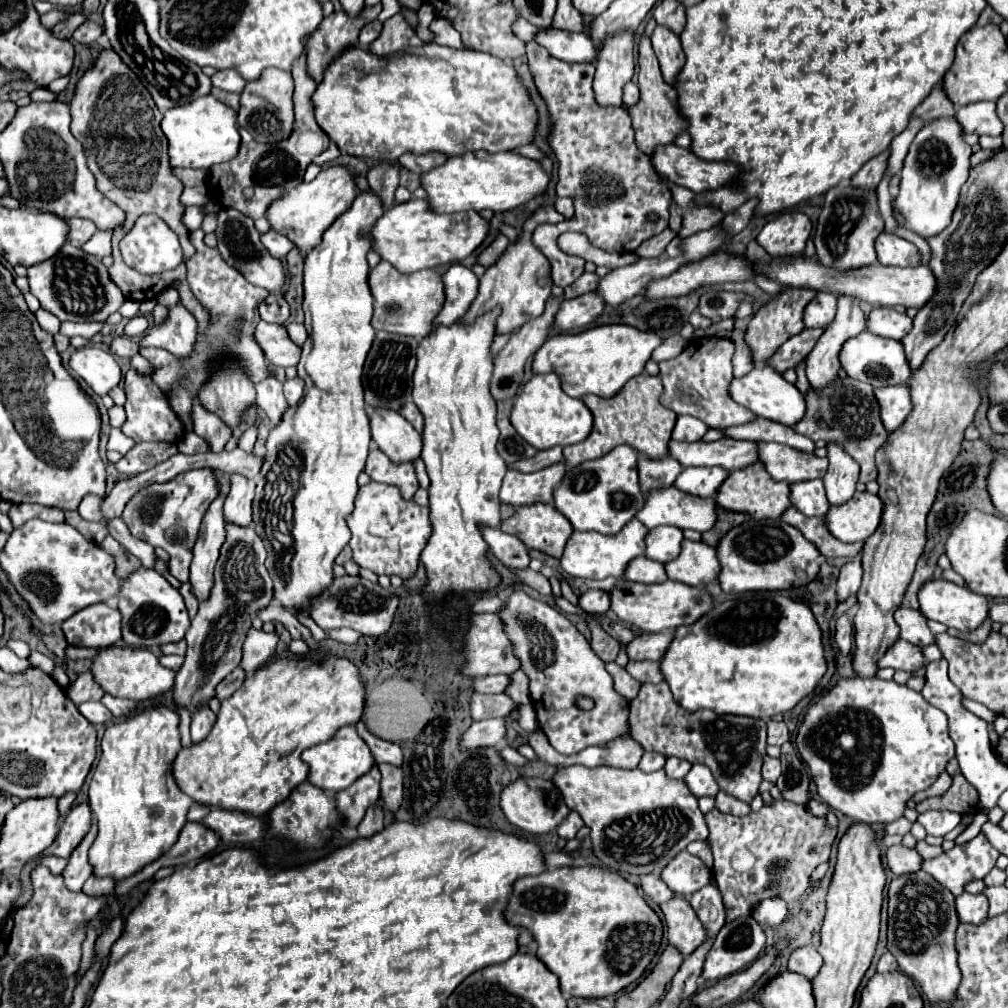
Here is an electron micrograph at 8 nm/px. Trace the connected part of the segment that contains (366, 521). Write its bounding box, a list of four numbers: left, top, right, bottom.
[346,482,432,580]

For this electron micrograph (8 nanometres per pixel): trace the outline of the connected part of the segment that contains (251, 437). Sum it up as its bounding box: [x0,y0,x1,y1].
[238,427,258,453]

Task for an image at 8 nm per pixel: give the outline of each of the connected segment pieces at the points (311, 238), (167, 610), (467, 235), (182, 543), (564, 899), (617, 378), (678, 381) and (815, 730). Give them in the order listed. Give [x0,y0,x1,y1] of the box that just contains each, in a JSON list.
[[268,166,356,256],[118,568,190,648],[372,198,490,274],[122,468,218,582],[506,866,664,998],[532,324,662,398],[660,336,754,430],[796,678,954,824]]

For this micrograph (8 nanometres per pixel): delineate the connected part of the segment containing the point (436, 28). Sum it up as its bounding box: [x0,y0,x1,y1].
[430,18,462,48]

